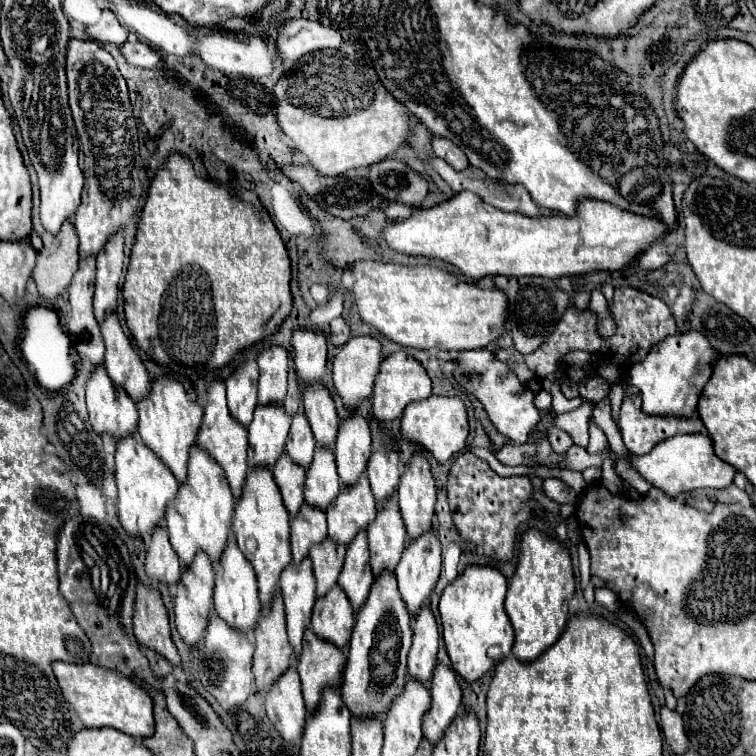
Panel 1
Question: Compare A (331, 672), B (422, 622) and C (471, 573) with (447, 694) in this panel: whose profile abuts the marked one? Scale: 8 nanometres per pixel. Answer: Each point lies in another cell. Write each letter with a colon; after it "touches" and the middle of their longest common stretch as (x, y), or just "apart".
A: apart
B: touches (432, 672)
C: touches (454, 671)

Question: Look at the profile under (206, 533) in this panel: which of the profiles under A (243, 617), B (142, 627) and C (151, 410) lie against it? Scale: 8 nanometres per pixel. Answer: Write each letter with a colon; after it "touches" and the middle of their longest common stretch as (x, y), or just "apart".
A: touches (223, 550)
B: apart
C: touches (187, 464)

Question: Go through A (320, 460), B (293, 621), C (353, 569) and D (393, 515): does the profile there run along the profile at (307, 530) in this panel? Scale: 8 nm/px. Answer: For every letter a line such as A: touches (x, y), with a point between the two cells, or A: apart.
A: touches (315, 506)
B: touches (299, 563)
C: apart
D: apart

